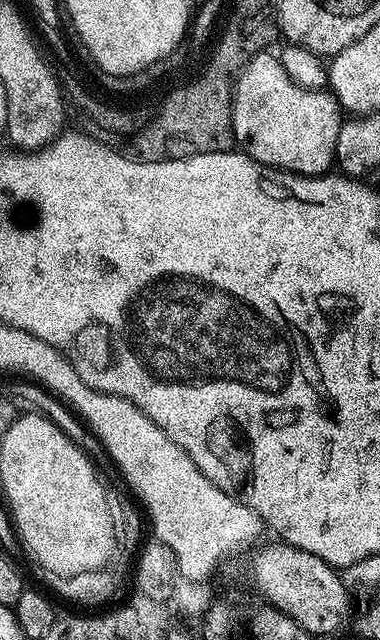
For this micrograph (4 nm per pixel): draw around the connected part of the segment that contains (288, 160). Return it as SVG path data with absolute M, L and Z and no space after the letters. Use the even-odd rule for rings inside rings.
M274 52L256 54L235 78L235 124L240 141L260 160L299 169L303 177L318 177L336 164L337 135L345 117L327 91L297 87Z

